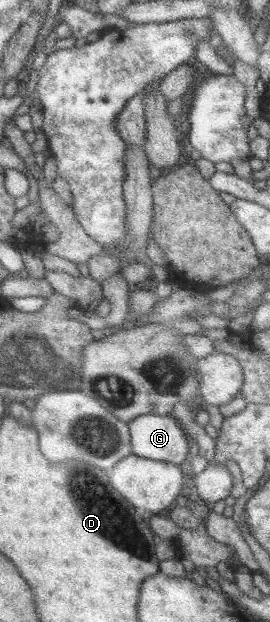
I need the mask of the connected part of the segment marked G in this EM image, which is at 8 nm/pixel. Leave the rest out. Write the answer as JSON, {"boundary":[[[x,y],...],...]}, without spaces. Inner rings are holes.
{"boundary":[[[136,415],[127,425],[133,455],[177,465],[186,458],[186,434],[170,415]]]}

